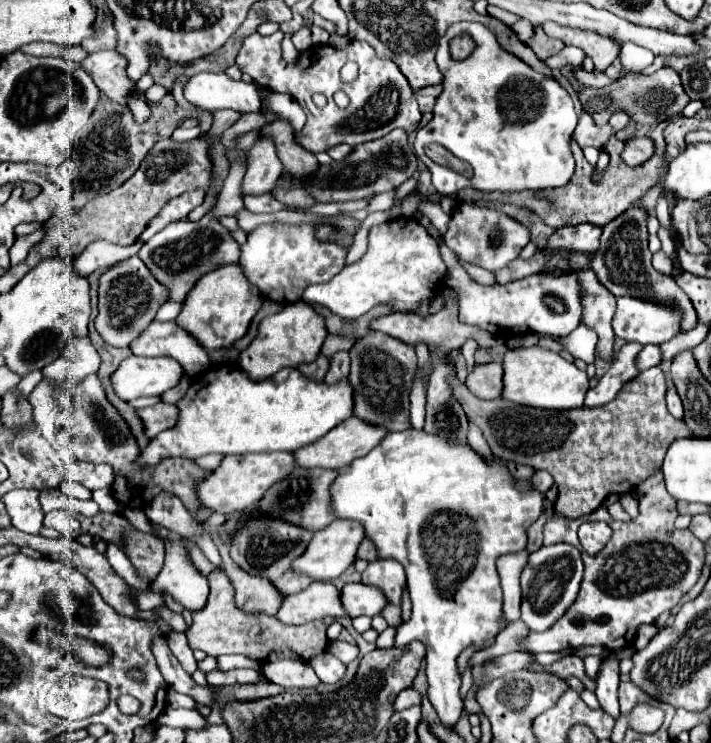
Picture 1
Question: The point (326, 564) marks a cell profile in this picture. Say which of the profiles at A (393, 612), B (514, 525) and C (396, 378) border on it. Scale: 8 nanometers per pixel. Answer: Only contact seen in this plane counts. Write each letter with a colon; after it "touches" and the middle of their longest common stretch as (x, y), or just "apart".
A: apart
B: touches (355, 521)
C: apart

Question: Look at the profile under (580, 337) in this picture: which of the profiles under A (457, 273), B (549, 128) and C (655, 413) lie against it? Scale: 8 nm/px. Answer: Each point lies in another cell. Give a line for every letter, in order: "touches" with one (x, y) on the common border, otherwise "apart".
A: touches (558, 335)
B: apart
C: apart

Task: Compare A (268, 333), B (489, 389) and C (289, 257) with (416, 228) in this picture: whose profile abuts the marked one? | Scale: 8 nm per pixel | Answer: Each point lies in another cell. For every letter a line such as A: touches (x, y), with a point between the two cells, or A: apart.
A: touches (307, 303)
B: apart
C: touches (323, 282)

